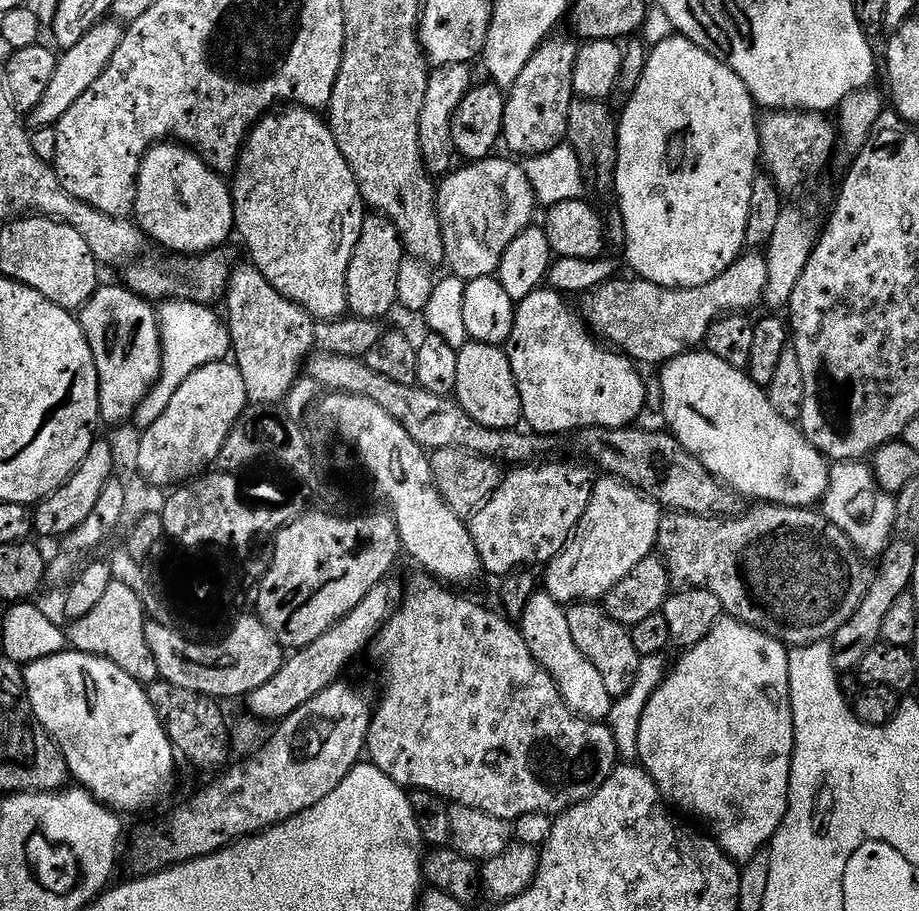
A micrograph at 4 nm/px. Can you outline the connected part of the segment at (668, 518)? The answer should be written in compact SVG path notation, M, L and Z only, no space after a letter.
M756 506L749 516L744 516L741 520L735 517L705 517L685 515L680 510L670 510L663 513L659 522L659 530L654 548L646 553L644 559L652 559L652 574L664 574L668 578L681 578L681 587L683 589L707 587L710 592L717 594L721 599L723 607L730 610L733 608L735 619L742 620L746 624L752 625L754 628L766 632L770 636L775 636L778 640L784 642L788 646L803 646L805 644L814 644L817 642L827 641L832 638L836 631L839 630L842 618L852 616L857 612L857 608L861 606L862 599L865 598L867 592L871 588L871 584L875 577L875 569L869 561L862 559L856 547L852 544L851 538L846 534L842 534L842 530L838 530L838 526L828 523L819 515L808 516L810 514L808 508L789 508L787 506Z

